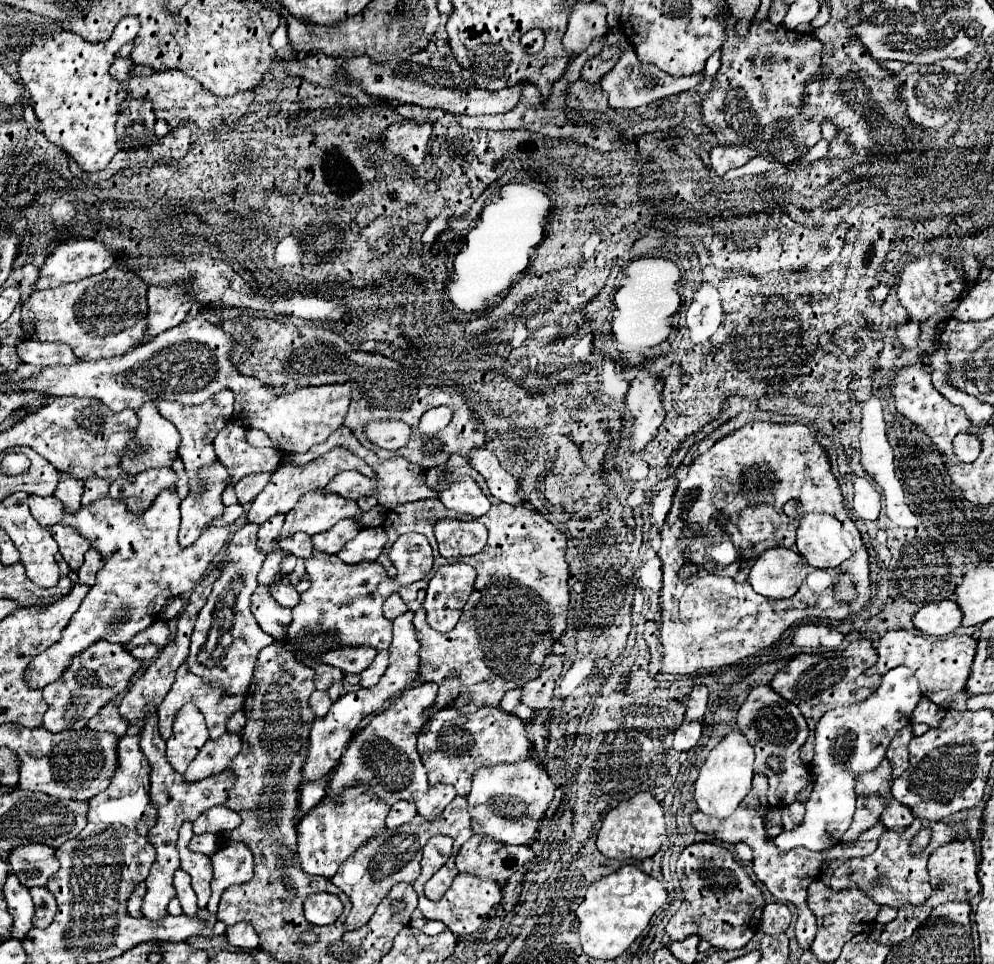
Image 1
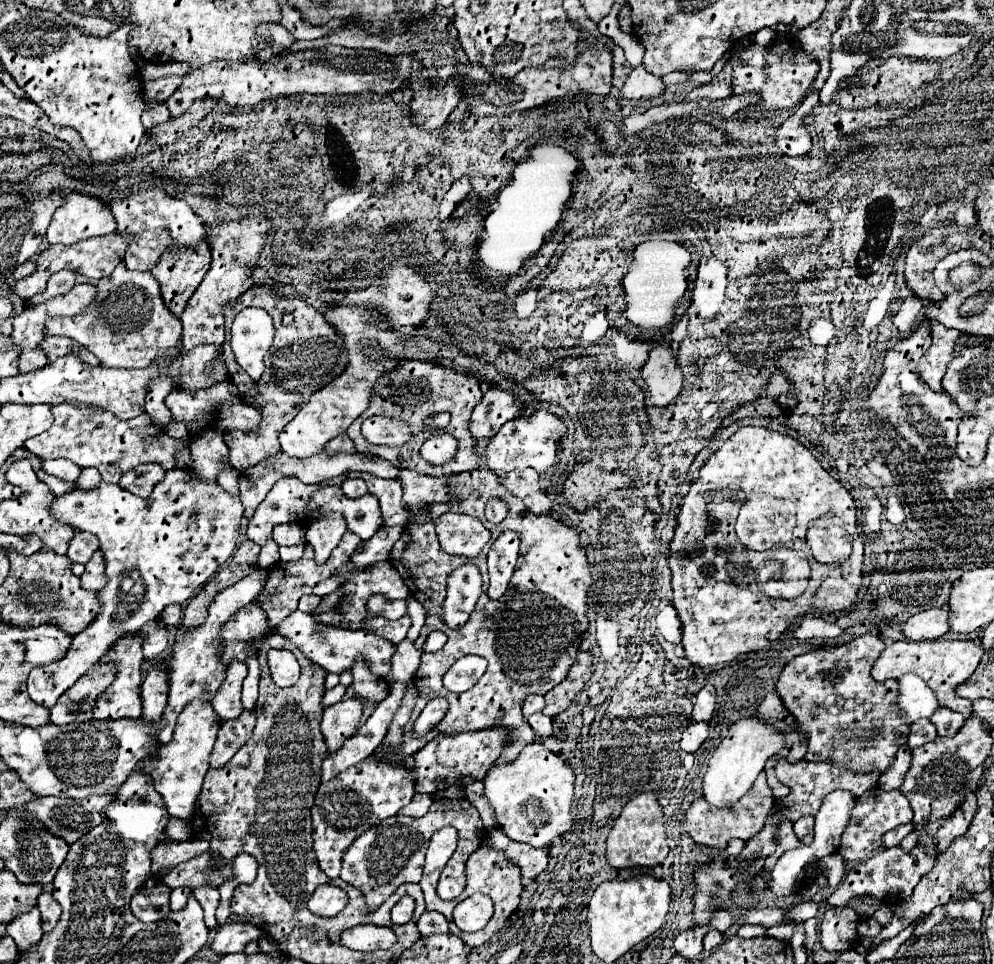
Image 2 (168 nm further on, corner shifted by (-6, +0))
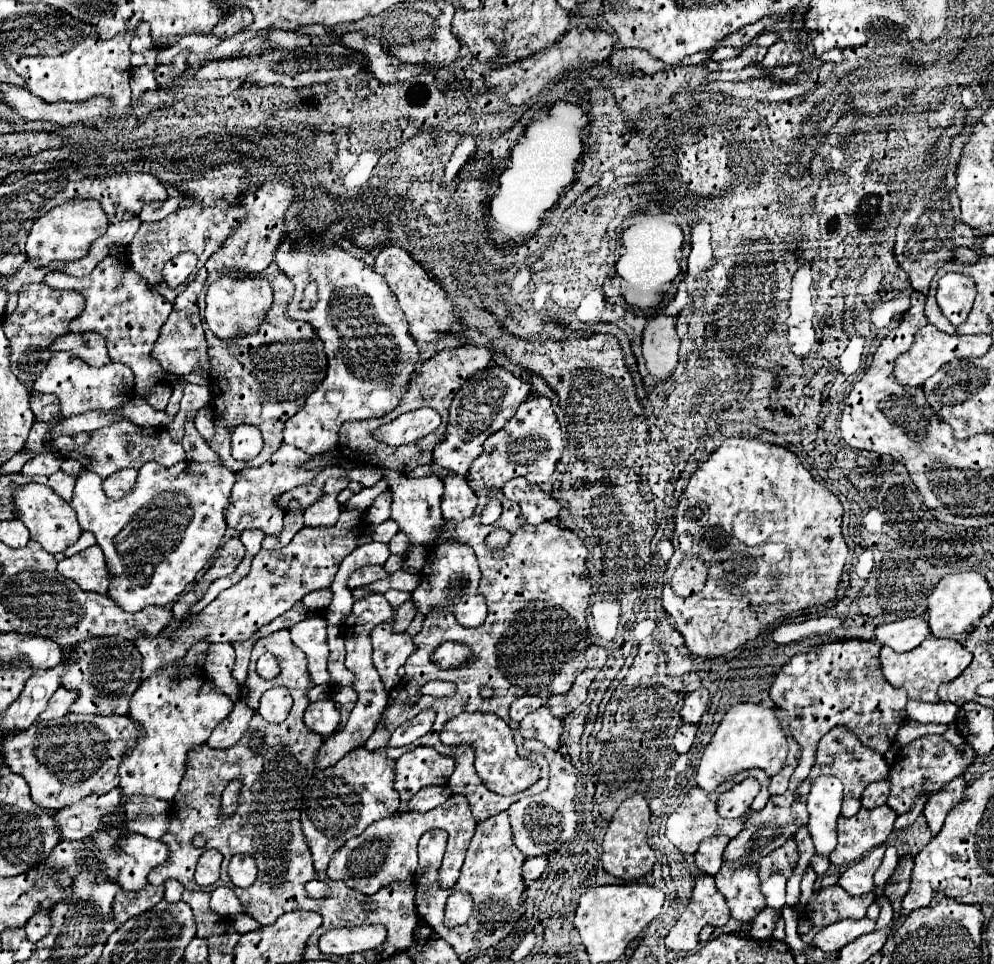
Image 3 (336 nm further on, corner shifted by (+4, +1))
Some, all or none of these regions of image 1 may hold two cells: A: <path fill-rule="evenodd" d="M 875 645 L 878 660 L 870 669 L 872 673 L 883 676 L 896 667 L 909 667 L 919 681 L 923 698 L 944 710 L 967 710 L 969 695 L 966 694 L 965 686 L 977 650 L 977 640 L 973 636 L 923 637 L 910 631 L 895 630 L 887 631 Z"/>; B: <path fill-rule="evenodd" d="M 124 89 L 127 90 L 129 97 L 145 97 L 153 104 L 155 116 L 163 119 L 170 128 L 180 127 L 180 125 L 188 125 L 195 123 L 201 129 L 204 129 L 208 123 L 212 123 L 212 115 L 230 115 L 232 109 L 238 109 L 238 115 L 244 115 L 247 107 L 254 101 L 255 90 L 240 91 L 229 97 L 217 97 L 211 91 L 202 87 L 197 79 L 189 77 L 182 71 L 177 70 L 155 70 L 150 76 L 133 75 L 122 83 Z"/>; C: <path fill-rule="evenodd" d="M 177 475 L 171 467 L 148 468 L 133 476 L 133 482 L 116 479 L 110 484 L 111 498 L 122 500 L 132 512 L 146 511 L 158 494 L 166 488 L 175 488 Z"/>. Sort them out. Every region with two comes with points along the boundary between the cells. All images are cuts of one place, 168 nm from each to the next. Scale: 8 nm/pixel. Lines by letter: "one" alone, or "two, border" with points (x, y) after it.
A: one
B: one
C: one

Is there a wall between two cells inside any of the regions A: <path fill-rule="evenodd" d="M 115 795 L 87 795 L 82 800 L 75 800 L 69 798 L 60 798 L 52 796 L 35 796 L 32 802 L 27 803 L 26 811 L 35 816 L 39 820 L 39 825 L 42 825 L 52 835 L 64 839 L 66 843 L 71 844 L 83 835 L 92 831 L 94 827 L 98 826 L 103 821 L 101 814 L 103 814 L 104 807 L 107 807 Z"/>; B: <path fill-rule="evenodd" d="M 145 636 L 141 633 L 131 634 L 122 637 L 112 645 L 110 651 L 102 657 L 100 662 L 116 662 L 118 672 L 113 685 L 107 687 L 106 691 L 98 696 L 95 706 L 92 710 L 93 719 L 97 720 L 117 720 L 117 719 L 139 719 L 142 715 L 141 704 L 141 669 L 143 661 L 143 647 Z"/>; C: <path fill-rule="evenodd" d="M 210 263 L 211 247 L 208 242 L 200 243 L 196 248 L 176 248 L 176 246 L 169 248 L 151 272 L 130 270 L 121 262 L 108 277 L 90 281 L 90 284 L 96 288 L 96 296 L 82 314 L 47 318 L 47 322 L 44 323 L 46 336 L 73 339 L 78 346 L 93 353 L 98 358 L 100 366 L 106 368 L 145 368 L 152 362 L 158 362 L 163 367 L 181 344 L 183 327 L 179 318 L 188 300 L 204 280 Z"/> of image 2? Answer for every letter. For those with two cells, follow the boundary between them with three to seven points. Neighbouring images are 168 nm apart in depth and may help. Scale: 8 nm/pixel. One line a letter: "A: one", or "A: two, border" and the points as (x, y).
A: one
B: one
C: two, border (151, 272), (159, 285), (163, 304), (178, 318)

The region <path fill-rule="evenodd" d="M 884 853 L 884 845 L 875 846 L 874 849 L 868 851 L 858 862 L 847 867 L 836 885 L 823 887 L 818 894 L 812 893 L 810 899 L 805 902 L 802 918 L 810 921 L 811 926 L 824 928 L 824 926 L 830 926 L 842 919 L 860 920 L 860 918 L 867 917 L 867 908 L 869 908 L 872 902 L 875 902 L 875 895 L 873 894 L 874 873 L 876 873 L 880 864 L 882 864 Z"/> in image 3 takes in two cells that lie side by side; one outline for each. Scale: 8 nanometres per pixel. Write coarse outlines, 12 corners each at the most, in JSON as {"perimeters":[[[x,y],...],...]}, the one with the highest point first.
{"perimeters":[[[884,845],[847,867],[837,884],[853,897],[873,892]],[[840,885],[821,888],[802,918],[824,928],[867,917],[873,892],[853,897]]]}

